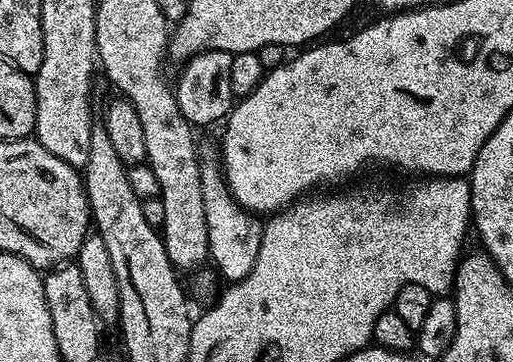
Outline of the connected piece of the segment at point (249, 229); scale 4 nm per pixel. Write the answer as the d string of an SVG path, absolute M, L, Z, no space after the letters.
M216 161L200 163L203 207L206 212L207 240L211 264L226 279L226 283L241 282L255 268L255 256L259 256L263 222L258 215L244 210L233 199L233 194L225 185L222 167Z

